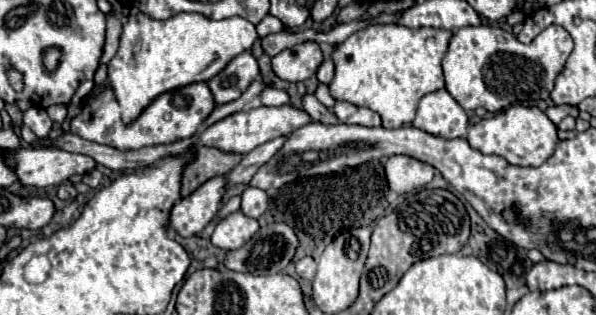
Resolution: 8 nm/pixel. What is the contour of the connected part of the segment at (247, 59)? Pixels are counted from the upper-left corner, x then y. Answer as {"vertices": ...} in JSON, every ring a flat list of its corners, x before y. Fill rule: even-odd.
{"vertices":[[243,52,235,56,207,84,213,92,215,104,227,104,227,102,237,100,257,76,259,76,259,66,257,66,255,56,251,52]]}

